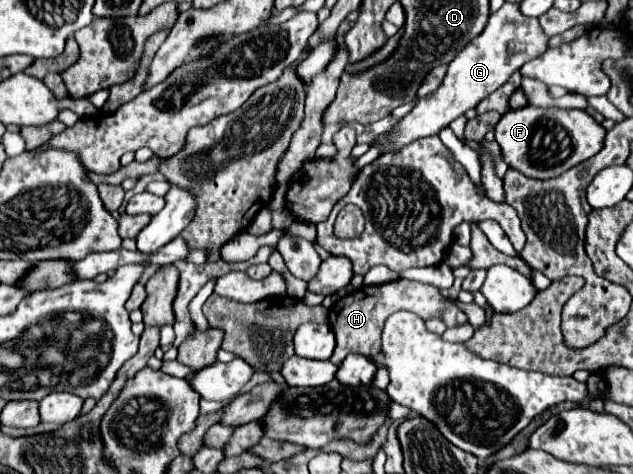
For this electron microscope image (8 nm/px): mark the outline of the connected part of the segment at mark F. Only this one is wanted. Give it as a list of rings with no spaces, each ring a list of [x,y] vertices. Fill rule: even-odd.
[[[524,106],[506,112],[496,124],[496,142],[502,148],[502,158],[510,168],[520,170],[528,178],[550,180],[570,168],[596,156],[604,146],[606,130],[584,110],[536,108]]]

